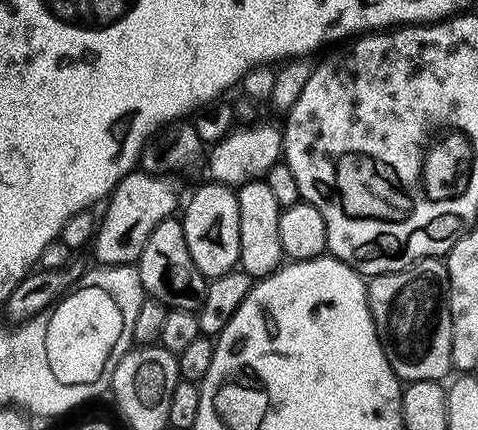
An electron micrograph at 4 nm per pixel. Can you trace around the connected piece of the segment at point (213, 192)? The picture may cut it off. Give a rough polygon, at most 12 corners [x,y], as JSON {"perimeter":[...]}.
{"perimeter":[[212,180],[181,223],[195,268],[212,280],[239,256],[239,200]]}

